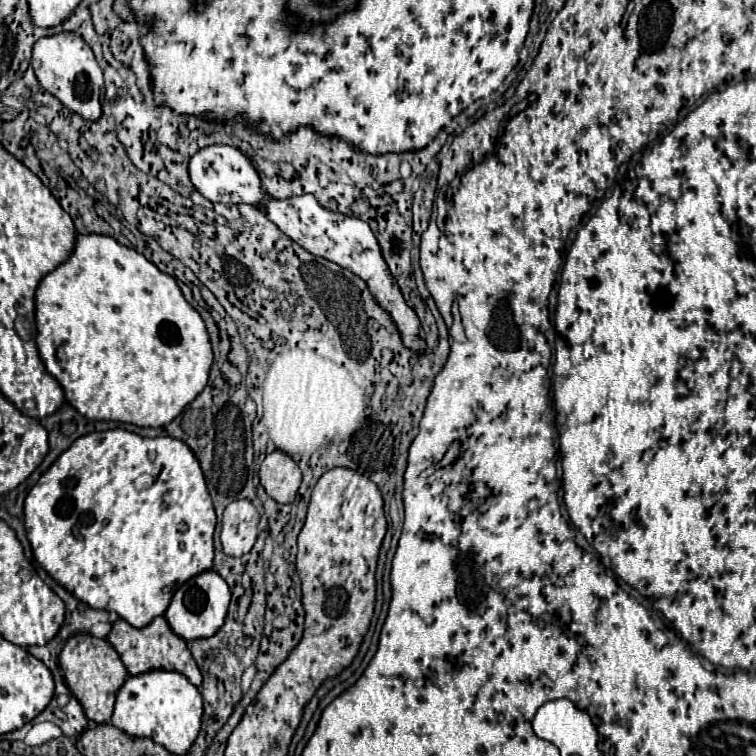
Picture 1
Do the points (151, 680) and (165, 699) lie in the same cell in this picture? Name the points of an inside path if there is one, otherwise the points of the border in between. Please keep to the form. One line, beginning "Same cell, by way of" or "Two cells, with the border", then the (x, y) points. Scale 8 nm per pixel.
Same cell, by way of (163, 687)

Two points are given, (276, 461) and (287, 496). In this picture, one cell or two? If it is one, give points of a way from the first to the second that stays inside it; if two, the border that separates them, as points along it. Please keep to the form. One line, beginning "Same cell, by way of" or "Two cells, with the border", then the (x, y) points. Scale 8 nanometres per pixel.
Same cell, by way of (292, 484)

